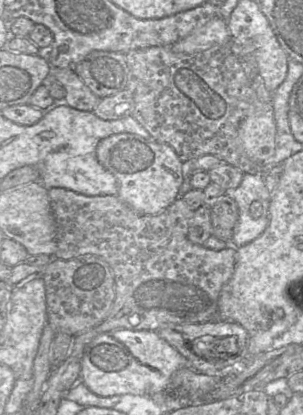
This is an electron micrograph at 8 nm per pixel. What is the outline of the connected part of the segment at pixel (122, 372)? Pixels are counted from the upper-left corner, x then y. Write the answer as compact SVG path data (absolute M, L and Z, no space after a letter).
M117 329L96 336L85 348L80 379L93 393L114 395L153 395L164 391L171 376L187 366L187 359L162 339L157 331Z

